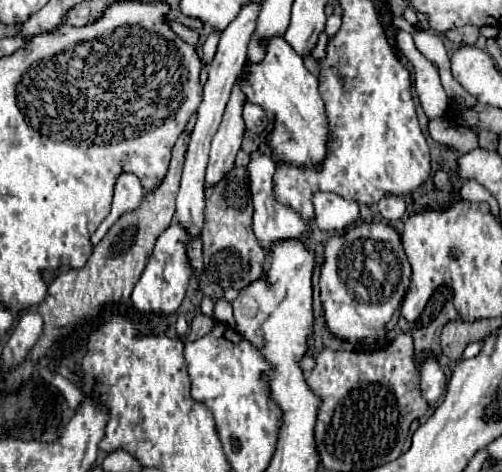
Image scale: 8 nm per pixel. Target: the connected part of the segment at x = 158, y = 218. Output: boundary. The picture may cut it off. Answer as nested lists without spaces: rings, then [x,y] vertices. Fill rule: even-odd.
[[[182,132],[172,150],[170,170],[164,176],[162,184],[146,192],[142,198],[142,204],[136,210],[120,216],[120,220],[108,230],[108,234],[94,246],[94,254],[88,258],[86,266],[80,270],[68,270],[56,276],[54,282],[48,286],[48,296],[38,306],[30,306],[30,310],[40,312],[40,316],[44,318],[42,336],[38,338],[38,342],[42,344],[42,354],[46,354],[52,342],[60,338],[64,332],[70,332],[78,322],[90,320],[104,308],[120,306],[130,300],[132,288],[142,276],[152,256],[158,236],[172,224],[174,204],[176,204],[176,194],[180,186],[180,174],[182,174],[188,142],[190,142],[190,132]]]

